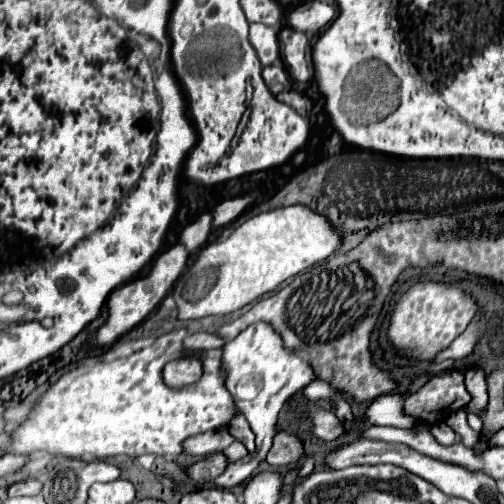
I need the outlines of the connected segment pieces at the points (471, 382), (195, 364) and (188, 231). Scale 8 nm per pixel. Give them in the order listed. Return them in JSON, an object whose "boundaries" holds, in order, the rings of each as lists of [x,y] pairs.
{"boundaries":[[[[469,368],[465,372],[465,384],[469,394],[473,396],[471,404],[467,406],[469,412],[481,412],[487,404],[487,384],[485,384],[485,372],[483,368]]],[[[179,358],[175,362],[169,362],[163,370],[163,378],[169,386],[181,388],[187,384],[193,384],[199,378],[201,370],[201,360],[197,358]]],[[[205,212],[201,214],[195,222],[191,222],[183,232],[181,232],[181,242],[193,252],[199,250],[199,246],[203,246],[209,240],[211,234],[211,226],[213,226],[213,214]]]]}

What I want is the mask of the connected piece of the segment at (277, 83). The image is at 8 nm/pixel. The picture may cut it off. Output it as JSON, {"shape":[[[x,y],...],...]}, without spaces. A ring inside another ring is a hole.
{"shape":[[[271,64],[271,66],[263,68],[263,80],[273,92],[279,92],[285,86],[289,86],[289,76],[287,76],[283,64]]]}

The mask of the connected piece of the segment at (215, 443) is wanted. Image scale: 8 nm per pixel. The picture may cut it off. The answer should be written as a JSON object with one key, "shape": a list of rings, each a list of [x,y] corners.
{"shape":[[[217,428],[197,436],[189,436],[183,442],[183,450],[185,454],[193,454],[193,456],[207,456],[213,452],[223,452],[233,440],[235,438],[227,432],[227,428]]]}

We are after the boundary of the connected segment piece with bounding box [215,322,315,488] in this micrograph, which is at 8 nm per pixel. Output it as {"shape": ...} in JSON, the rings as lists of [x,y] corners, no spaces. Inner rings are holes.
{"shape":[[[263,322],[251,324],[237,338],[229,340],[223,346],[221,366],[223,366],[225,384],[227,384],[229,394],[233,396],[233,402],[237,404],[237,408],[243,412],[243,416],[251,424],[251,430],[257,434],[255,452],[251,456],[245,456],[243,460],[231,462],[227,470],[215,478],[215,484],[219,488],[233,488],[245,478],[249,478],[255,472],[255,468],[261,464],[261,460],[265,460],[271,448],[271,440],[275,436],[275,422],[277,422],[277,414],[281,406],[291,394],[307,386],[315,378],[315,374],[303,356],[285,350],[281,336],[273,332],[269,324],[263,324]]]}

